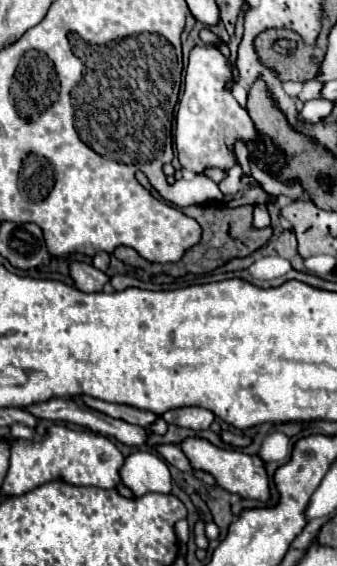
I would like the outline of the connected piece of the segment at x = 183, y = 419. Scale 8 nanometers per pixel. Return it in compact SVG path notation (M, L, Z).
M179 407L179 409L165 411L163 419L167 423L175 423L179 427L187 427L187 429L193 429L193 431L203 431L203 429L209 429L215 415L209 409L203 409L203 407Z

